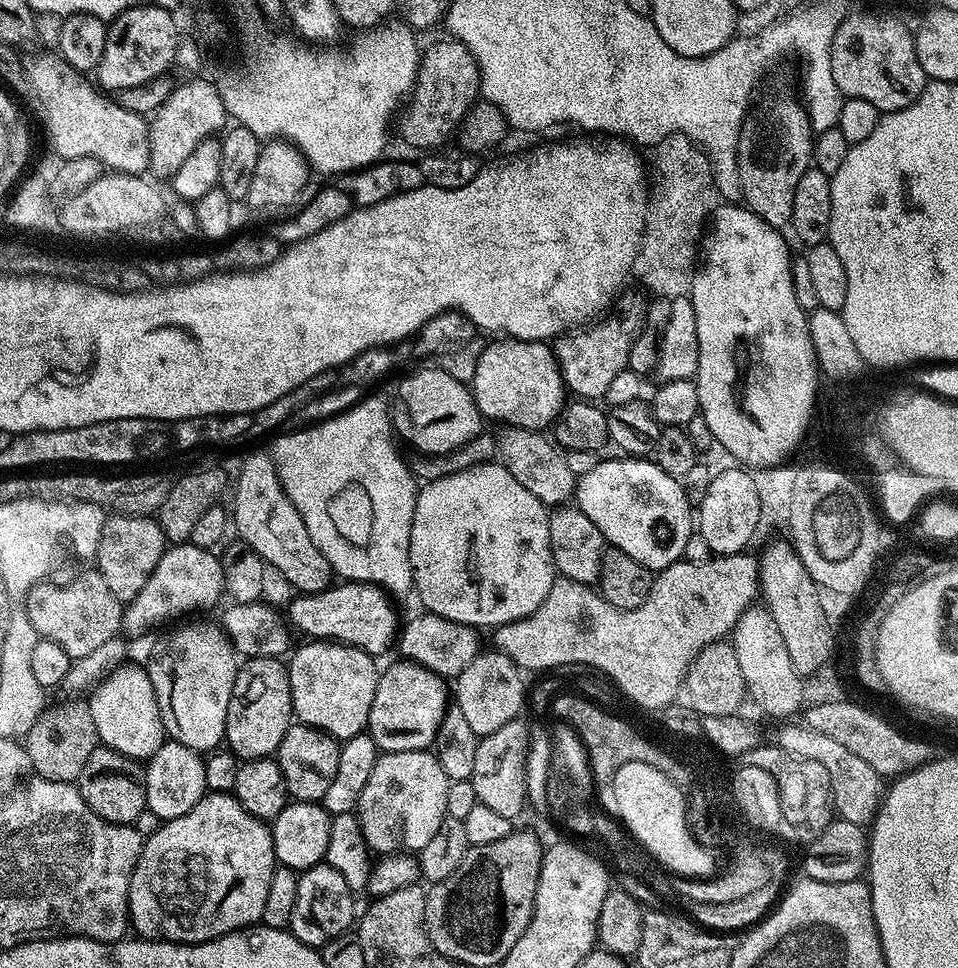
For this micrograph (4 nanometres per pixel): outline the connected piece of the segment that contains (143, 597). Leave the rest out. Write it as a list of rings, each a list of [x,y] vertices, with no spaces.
[[[189,542],[165,547],[162,558],[158,558],[158,566],[154,566],[150,578],[146,578],[146,586],[142,586],[142,590],[138,590],[136,597],[127,601],[126,607],[123,609],[123,635],[125,637],[144,636],[147,632],[154,631],[159,624],[166,623],[167,620],[177,619],[176,621],[179,621],[184,618],[179,618],[179,616],[184,616],[187,612],[214,607],[219,602],[220,596],[222,600],[224,595],[224,566],[221,557],[215,551],[200,549]]]

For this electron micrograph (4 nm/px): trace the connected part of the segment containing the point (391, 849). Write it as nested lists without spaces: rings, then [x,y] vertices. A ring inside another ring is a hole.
[[[435,751],[385,752],[377,755],[374,770],[356,803],[355,815],[360,822],[384,822],[380,828],[370,828],[369,849],[376,854],[406,852],[419,854],[422,846],[434,838],[442,826],[446,810],[446,790],[450,781],[440,765]]]

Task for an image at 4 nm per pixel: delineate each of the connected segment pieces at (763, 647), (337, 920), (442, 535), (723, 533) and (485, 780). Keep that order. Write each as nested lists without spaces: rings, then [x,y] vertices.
[[[763,606],[747,608],[742,618],[738,618],[738,622],[732,627],[730,643],[737,654],[739,669],[742,670],[750,700],[768,716],[795,717],[792,715],[796,711],[799,713],[804,704],[805,681],[794,670],[794,662],[790,662],[790,654],[786,650],[786,642],[782,642],[782,634],[778,634],[778,626],[768,609]]]
[[[321,862],[303,869],[298,875],[298,895],[294,898],[294,914],[290,914],[288,928],[298,942],[319,950],[326,942],[345,935],[353,927],[358,916],[356,900],[350,886],[346,886],[346,878],[342,878],[334,866]]]
[[[489,462],[475,465],[473,468],[450,474],[448,477],[425,483],[416,493],[414,518],[410,526],[410,566],[412,567],[412,582],[415,595],[420,595],[423,611],[433,612],[435,616],[446,618],[450,622],[465,624],[477,630],[495,630],[504,624],[526,618],[542,606],[546,594],[550,594],[550,586],[554,579],[552,566],[552,551],[550,550],[550,530],[548,529],[549,509],[510,474],[510,470],[500,462]]]
[[[732,466],[725,472],[717,471],[710,482],[710,490],[706,490],[706,498],[698,506],[698,531],[705,538],[712,554],[718,556],[734,556],[745,551],[744,548],[752,540],[756,527],[760,524],[760,492],[756,489],[756,480],[751,471],[740,466]]]
[[[523,719],[506,722],[502,730],[479,737],[477,754],[474,757],[474,770],[471,777],[474,794],[482,806],[490,806],[502,814],[502,818],[515,821],[516,815],[524,808],[524,763],[528,760],[528,728]]]

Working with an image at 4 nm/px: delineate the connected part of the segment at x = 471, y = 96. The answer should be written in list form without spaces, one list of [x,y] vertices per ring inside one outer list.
[[[447,39],[438,41],[433,48],[423,49],[420,69],[416,75],[416,83],[412,85],[410,99],[399,109],[394,120],[395,131],[400,131],[401,138],[412,148],[443,149],[444,143],[457,135],[469,108],[481,95],[480,67],[474,54],[462,41]]]

